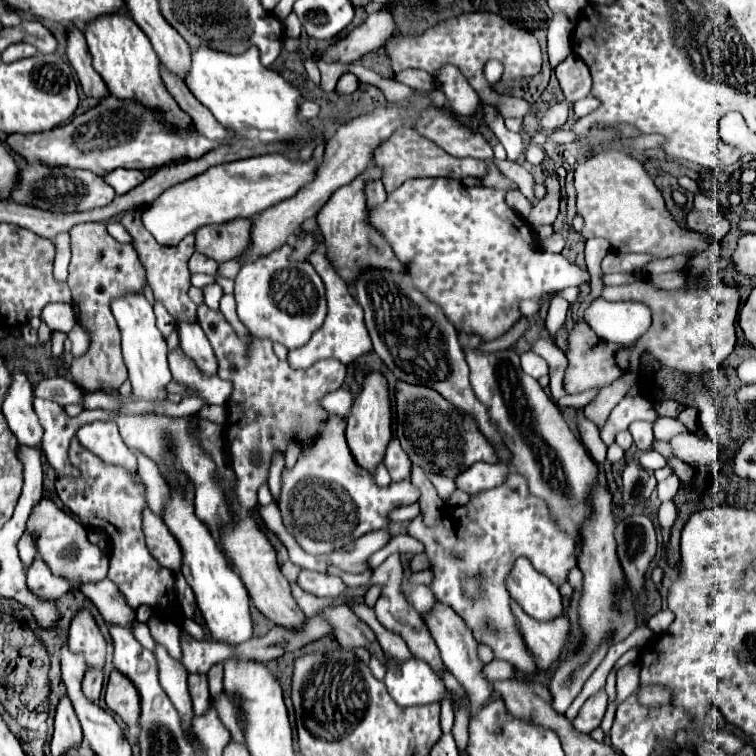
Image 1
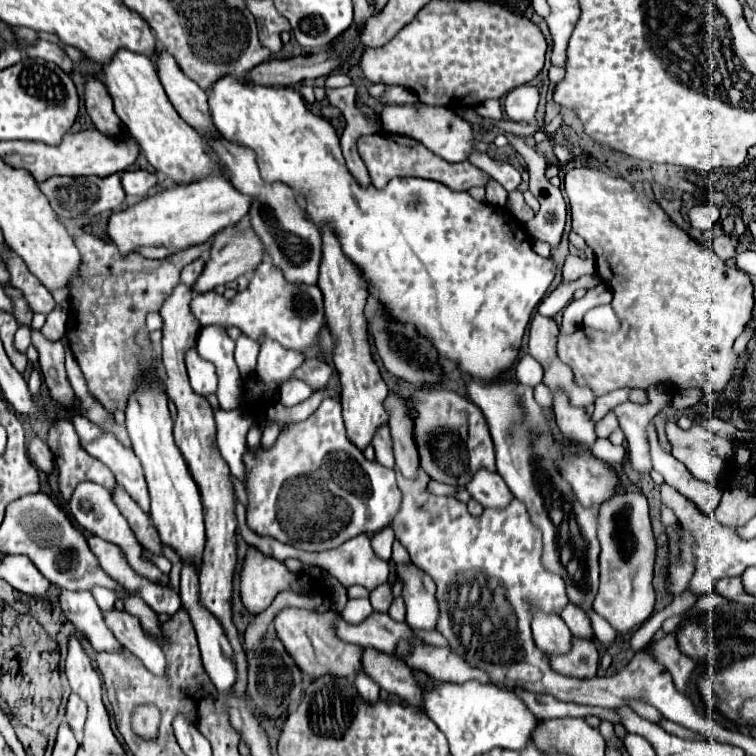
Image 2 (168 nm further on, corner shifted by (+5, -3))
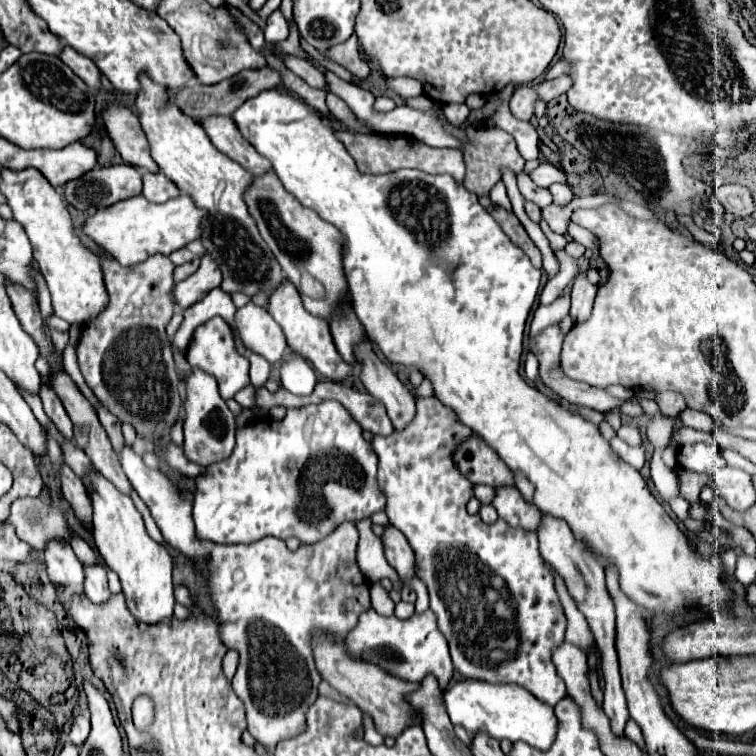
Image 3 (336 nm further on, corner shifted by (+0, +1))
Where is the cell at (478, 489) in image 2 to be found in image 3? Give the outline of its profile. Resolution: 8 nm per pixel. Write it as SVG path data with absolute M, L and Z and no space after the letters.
M504 487L496 491L494 503L492 503L506 523L512 523L512 527L520 527L526 531L538 531L542 513L536 505L528 503L522 493L516 487Z

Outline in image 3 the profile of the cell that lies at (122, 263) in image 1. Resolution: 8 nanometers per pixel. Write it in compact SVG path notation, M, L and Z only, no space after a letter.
M152 255L146 261L130 267L120 267L120 263L116 263L114 259L104 259L102 271L110 303L94 321L82 325L82 339L76 347L80 371L100 403L108 411L112 411L122 423L132 425L136 429L136 435L146 441L152 441L156 437L168 437L172 425L180 419L182 409L182 375L176 369L172 347L166 337L166 325L174 315L174 305L170 297L170 291L174 287L174 263L164 255Z

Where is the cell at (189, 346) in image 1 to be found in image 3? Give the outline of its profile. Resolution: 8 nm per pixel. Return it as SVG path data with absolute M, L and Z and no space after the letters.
M194 369L186 379L186 397L184 397L184 455L188 461L206 467L208 463L216 463L226 459L234 449L234 433L236 433L236 417L224 403L218 393L216 379L212 375L204 375L200 369Z

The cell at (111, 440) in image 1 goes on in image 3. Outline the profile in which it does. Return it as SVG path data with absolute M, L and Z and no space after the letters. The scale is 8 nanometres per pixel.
M128 447L122 451L122 469L140 499L148 505L164 541L184 553L192 561L194 569L206 579L208 597L218 613L218 635L228 649L240 653L232 687L244 703L250 735L264 747L274 749L280 741L304 733L306 713L318 697L318 683L322 679L314 665L312 635L316 631L324 631L332 643L340 643L356 627L360 615L372 607L370 583L356 561L359 540L356 526L340 523L326 539L312 545L302 543L296 551L290 551L286 543L276 537L264 537L250 545L216 545L196 535L192 517L194 496L190 491L180 491L160 471L148 469L142 457Z

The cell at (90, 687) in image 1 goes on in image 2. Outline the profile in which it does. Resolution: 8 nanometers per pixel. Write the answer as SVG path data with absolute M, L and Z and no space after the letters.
M71 693L69 697L69 703L67 703L67 723L71 725L73 733L77 737L81 737L83 733L83 725L85 725L85 719L87 719L87 703L77 695L77 693Z

